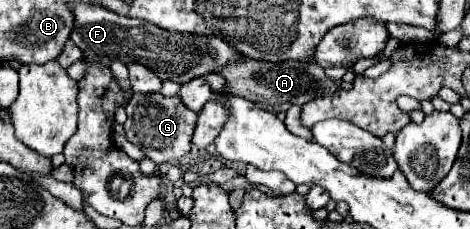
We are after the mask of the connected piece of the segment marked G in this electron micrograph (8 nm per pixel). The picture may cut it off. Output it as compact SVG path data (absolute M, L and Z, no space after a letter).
M133 94L129 104L125 106L127 112L127 122L123 124L125 128L125 138L139 146L147 158L151 158L155 164L163 164L167 160L175 160L185 156L191 150L191 136L195 130L197 114L189 110L181 98L175 96L163 96L163 94Z

